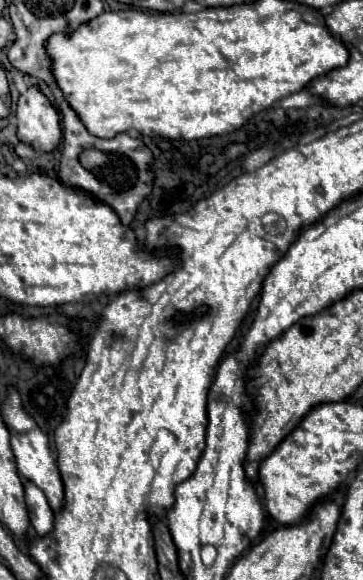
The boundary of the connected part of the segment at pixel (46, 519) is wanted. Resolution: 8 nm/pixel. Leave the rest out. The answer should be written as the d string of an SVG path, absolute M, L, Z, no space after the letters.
M26 482L24 484L24 500L26 500L26 508L28 508L28 516L30 516L30 522L34 526L34 530L44 536L44 532L50 532L52 530L52 508L44 496L44 492L34 486L32 482Z

